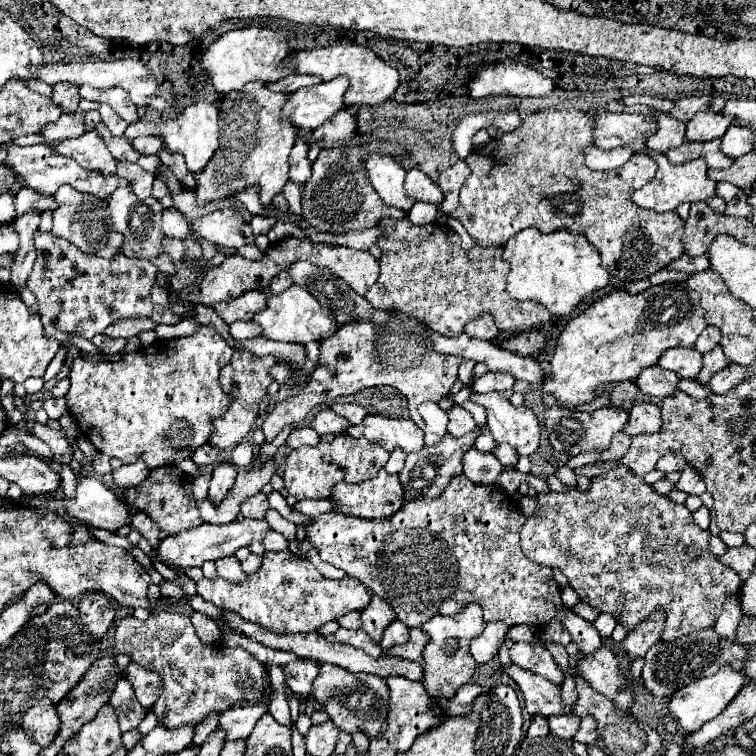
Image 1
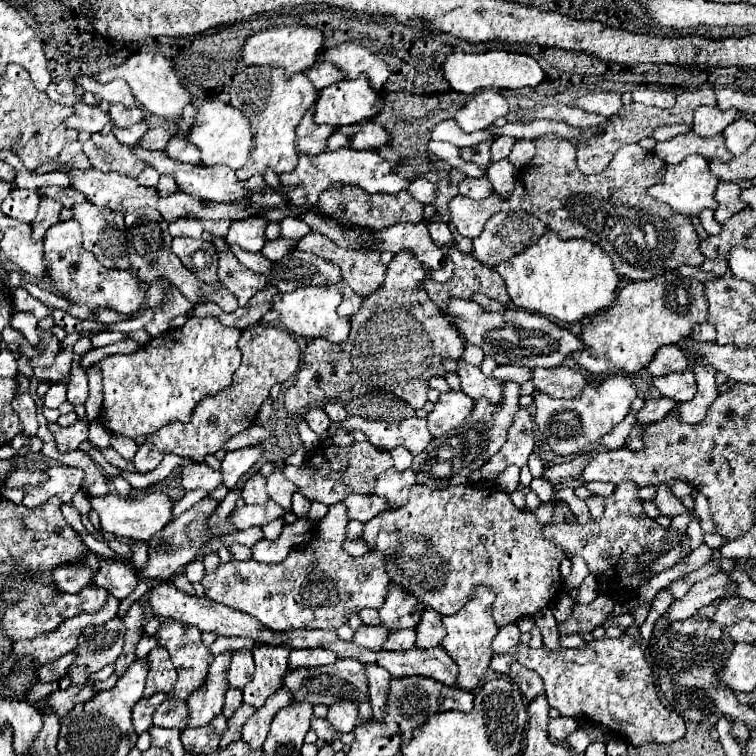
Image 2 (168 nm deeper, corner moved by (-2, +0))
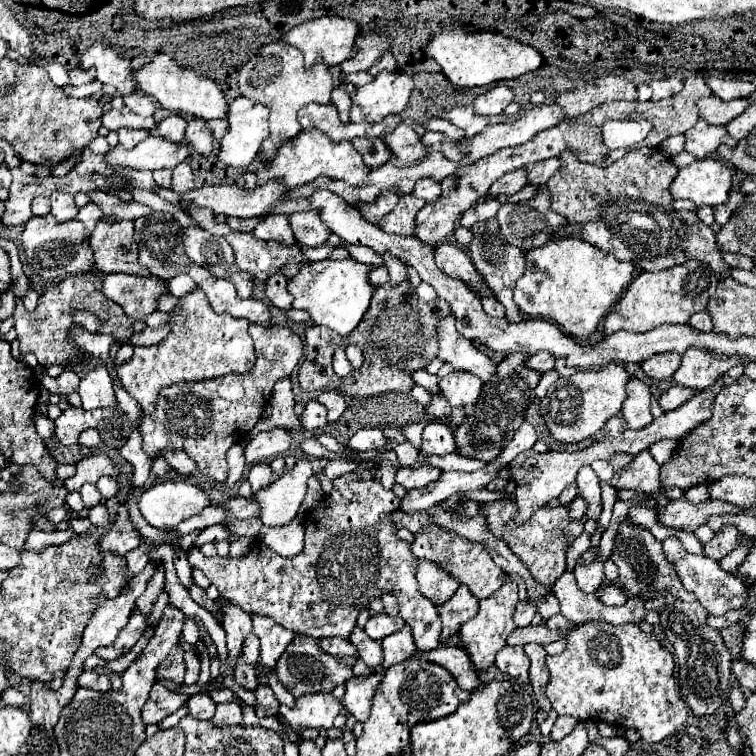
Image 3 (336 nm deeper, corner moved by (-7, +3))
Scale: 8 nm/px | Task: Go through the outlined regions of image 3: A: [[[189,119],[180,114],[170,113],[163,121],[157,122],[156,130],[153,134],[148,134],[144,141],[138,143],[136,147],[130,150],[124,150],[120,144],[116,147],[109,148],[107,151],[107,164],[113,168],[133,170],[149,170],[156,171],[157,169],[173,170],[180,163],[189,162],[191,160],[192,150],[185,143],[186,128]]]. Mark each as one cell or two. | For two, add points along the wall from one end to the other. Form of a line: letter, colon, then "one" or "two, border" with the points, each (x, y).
A: two, border (154, 133), (174, 142), (184, 142)

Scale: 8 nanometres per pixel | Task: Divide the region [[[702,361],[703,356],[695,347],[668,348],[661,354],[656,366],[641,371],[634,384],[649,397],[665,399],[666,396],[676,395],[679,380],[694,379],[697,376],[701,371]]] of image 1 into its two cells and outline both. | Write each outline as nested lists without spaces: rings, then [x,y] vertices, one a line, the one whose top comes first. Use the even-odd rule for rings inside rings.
[[[668,348],[661,354],[657,365],[665,370],[672,370],[681,379],[694,379],[702,368],[703,356],[694,348]]]
[[[653,366],[652,368],[644,368],[640,376],[634,380],[637,389],[647,396],[657,396],[657,398],[665,399],[666,396],[676,395],[678,391],[679,380],[681,378],[672,372],[665,370],[661,366]]]

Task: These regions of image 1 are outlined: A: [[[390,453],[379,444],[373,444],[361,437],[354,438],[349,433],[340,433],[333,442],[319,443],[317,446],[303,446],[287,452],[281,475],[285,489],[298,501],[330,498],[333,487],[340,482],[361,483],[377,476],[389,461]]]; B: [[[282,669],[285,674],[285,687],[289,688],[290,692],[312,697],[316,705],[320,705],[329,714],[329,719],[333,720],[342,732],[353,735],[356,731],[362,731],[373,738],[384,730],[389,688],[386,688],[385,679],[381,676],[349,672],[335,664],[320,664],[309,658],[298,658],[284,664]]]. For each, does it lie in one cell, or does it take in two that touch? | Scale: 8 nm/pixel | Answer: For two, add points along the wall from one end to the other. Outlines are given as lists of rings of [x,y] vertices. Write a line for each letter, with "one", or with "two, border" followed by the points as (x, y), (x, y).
A: one
B: two, border (320, 664), (310, 686), (310, 696)

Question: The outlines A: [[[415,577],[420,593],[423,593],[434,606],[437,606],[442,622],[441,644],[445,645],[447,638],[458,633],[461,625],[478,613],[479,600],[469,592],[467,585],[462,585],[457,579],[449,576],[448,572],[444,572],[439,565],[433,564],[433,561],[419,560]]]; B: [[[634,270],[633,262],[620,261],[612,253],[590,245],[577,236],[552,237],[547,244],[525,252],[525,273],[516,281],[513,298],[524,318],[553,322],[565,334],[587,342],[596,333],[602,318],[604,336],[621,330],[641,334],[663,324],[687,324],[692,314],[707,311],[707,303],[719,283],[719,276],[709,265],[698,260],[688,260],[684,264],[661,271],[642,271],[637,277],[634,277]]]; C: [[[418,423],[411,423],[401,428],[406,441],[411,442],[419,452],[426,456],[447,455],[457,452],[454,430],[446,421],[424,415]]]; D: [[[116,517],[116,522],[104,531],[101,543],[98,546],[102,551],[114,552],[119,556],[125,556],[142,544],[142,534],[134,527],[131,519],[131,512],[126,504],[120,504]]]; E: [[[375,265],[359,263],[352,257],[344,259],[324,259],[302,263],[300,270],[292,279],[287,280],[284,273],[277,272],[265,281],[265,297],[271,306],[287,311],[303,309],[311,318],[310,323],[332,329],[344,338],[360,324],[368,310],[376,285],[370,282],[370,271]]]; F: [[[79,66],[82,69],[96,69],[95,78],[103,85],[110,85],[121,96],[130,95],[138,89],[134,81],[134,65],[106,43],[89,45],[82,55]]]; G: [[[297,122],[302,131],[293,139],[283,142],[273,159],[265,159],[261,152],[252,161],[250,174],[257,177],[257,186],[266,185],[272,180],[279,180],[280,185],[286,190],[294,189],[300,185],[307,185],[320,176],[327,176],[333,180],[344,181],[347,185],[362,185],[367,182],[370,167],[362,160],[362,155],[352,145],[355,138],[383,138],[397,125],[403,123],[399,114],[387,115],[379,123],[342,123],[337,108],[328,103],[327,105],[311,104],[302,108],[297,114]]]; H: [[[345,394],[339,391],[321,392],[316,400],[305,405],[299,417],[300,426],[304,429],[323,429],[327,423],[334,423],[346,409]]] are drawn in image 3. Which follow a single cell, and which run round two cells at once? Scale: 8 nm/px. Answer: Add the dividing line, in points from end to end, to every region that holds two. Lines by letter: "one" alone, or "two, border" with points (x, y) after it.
A: two, border (460, 583), (450, 598), (437, 606)
B: two, border (633, 276), (623, 289), (619, 299), (607, 311), (604, 318)
C: two, border (437, 420), (430, 421), (421, 431), (419, 449)
D: one
E: two, border (287, 280), (286, 289), (292, 297), (293, 307)
F: one
G: two, border (302, 130), (315, 128), (321, 130), (336, 143), (342, 140), (350, 142)
H: two, border (314, 400), (317, 400), (326, 409), (325, 418), (327, 422)

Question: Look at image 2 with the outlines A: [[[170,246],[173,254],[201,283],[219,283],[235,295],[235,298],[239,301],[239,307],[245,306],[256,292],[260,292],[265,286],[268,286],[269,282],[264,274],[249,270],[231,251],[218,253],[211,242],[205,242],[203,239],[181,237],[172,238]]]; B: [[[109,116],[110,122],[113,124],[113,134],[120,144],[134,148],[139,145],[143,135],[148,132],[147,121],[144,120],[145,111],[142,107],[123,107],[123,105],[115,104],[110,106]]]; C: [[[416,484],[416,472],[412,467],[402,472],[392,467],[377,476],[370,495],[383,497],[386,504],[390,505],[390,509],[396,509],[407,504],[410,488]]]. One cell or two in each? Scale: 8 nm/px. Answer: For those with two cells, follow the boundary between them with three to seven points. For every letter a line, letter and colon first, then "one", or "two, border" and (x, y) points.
A: two, border (218, 253), (216, 270), (218, 282)
B: two, border (143, 119), (126, 127), (114, 127)
C: one

